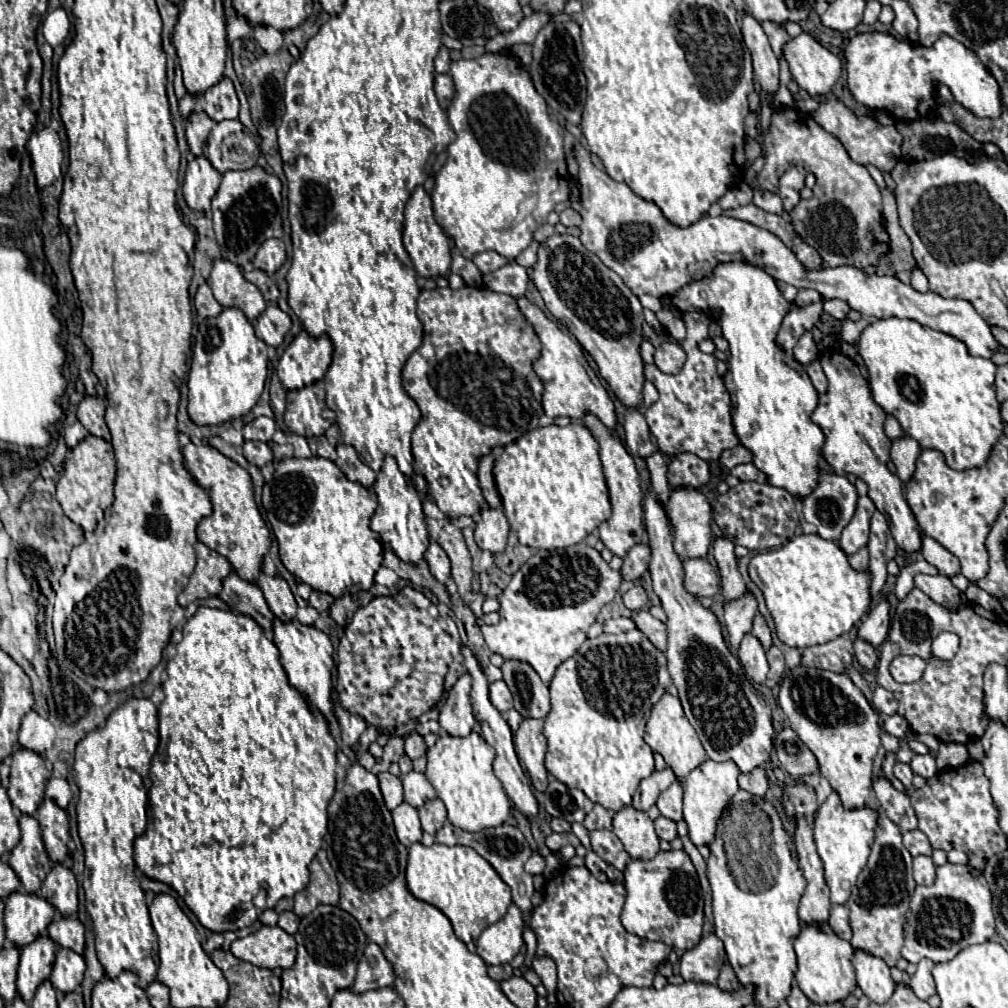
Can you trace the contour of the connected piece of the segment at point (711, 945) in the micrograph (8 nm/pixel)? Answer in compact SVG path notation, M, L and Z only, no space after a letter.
M709 934L699 942L697 948L687 950L681 956L681 976L683 980L715 984L715 978L719 976L719 966L723 966L725 960L727 956L723 942L715 934Z

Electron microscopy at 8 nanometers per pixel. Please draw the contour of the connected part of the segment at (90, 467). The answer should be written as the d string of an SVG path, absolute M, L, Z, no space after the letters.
M87 436L69 452L69 458L65 460L63 476L57 482L57 500L71 522L79 524L85 532L93 532L97 526L97 510L101 516L101 512L109 508L115 500L113 484L115 484L115 456L111 444L97 436Z

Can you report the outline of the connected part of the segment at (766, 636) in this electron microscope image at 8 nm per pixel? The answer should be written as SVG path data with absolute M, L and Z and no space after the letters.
M759 614L755 616L751 634L755 634L755 638L761 642L761 646L763 646L765 650L769 650L769 648L773 646L773 642L771 642L771 632L769 632L769 628L767 628L767 624L765 624L763 616L759 616Z

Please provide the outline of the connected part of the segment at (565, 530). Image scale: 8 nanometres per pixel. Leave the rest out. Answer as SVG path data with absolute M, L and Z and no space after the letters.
M571 422L563 428L551 424L523 434L519 440L503 448L503 454L495 460L493 476L509 526L517 532L523 546L531 546L537 550L575 546L585 540L601 522L607 522L607 518L611 518L611 504L599 458L599 444L589 428L581 422Z

